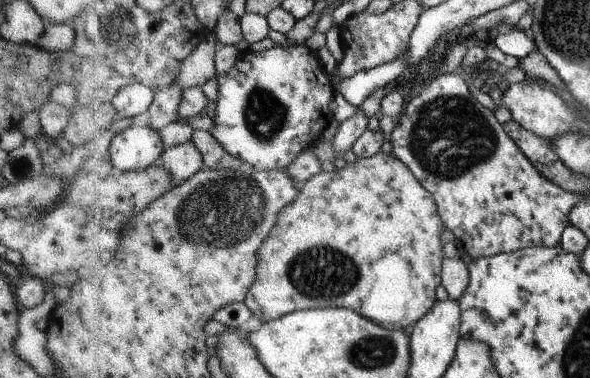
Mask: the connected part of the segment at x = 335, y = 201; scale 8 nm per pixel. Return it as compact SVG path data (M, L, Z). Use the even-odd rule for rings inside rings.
M381 150L369 158L357 158L355 161L346 162L346 165L333 172L320 172L310 181L300 183L301 192L288 207L285 207L279 215L278 225L274 227L270 237L264 242L259 251L259 266L257 267L257 278L246 298L245 303L263 324L272 322L274 319L282 318L288 314L300 311L316 309L316 307L350 307L356 311L364 311L374 323L380 324L389 330L400 329L417 323L434 306L434 291L440 285L440 269L444 265L444 253L442 253L442 241L440 235L446 229L445 223L437 210L437 203L431 192L423 187L423 184L416 179L413 171L393 153L383 153ZM364 275L372 285L368 291L356 291L356 283Z

